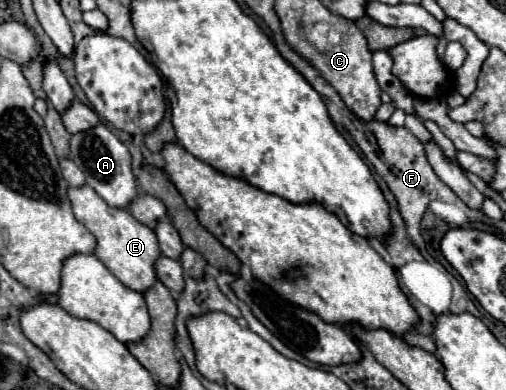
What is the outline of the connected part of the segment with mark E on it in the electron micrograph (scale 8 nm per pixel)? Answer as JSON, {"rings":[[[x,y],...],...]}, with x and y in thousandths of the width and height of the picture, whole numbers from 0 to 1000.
{"rings":[[[134,479],[134,515],[142,521],[146,556],[190,608],[186,654],[213,685],[213,695],[237,715],[249,736],[285,751],[304,721],[304,669],[316,659],[316,633],[304,592],[285,572],[269,567],[249,536],[213,531],[182,479]]]}

